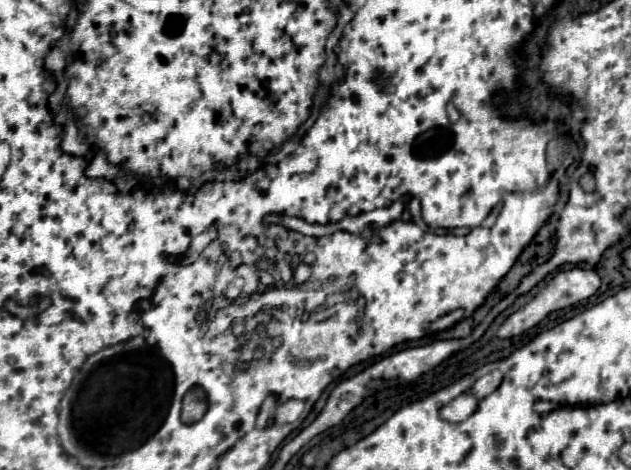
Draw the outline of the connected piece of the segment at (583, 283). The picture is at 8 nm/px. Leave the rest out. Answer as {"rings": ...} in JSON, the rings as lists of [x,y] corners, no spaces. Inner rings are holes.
{"rings":[[[574,267],[574,269],[568,269],[568,271],[560,271],[560,273],[556,273],[556,275],[552,277],[552,281],[550,281],[544,289],[540,289],[540,293],[538,293],[524,309],[512,313],[512,315],[500,325],[498,337],[510,339],[510,337],[522,335],[522,333],[528,331],[530,327],[536,327],[536,325],[538,325],[546,315],[550,315],[552,311],[558,311],[558,309],[564,309],[564,307],[570,307],[570,305],[576,305],[576,303],[580,303],[580,301],[590,299],[590,297],[598,291],[598,287],[600,287],[600,277],[598,277],[596,271],[592,271],[592,269],[578,269],[578,267]]]}

